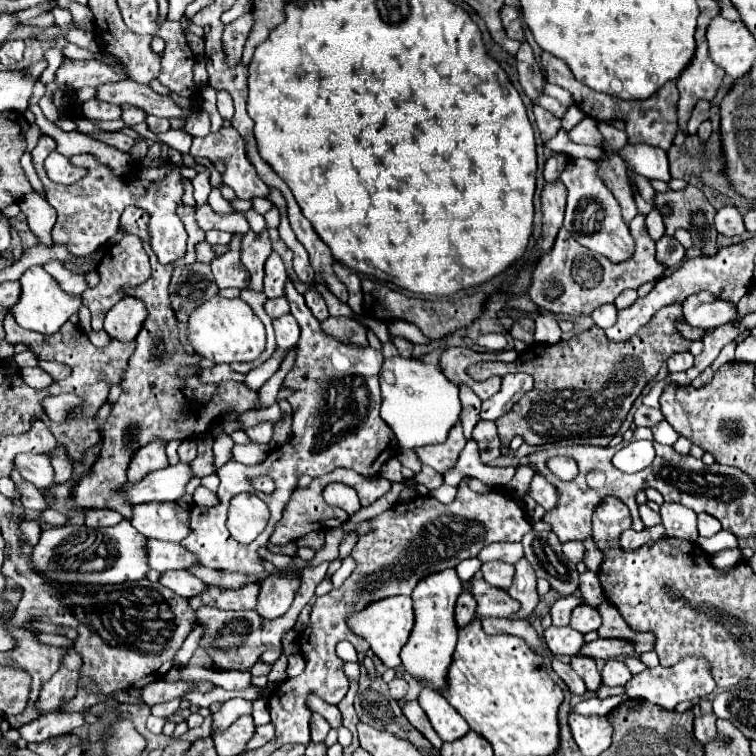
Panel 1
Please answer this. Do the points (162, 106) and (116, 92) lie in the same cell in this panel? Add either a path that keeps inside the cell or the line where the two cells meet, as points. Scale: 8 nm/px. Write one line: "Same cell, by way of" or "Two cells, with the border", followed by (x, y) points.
Same cell, by way of (139, 97)

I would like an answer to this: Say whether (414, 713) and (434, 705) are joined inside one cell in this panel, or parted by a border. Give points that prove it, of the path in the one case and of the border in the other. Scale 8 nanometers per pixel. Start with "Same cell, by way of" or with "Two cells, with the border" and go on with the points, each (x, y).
Two cells, with the border (418, 701), (419, 705), (425, 710), (436, 734), (444, 742)

